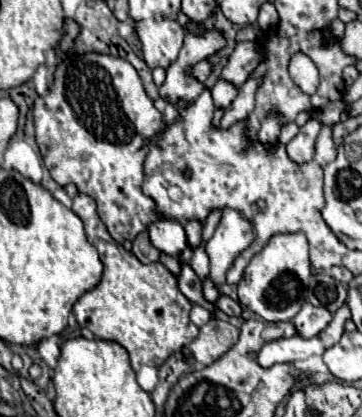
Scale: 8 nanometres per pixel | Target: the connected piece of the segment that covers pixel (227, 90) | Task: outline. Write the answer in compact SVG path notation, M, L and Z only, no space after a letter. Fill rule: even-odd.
M218 79L212 88L212 97L216 109L228 107L238 94L238 89L231 83Z

